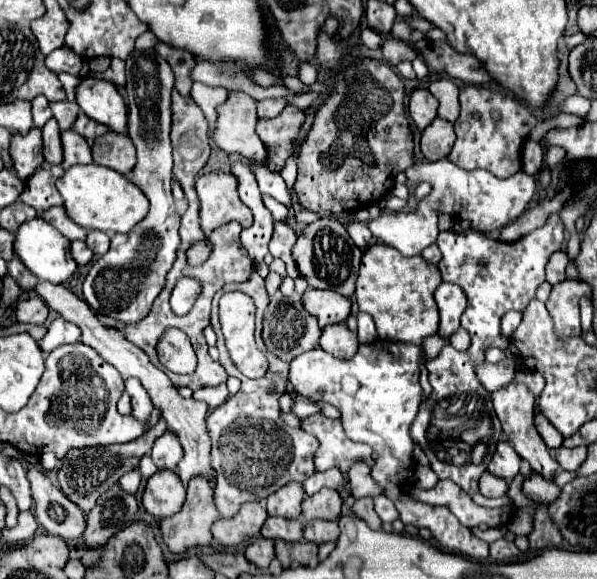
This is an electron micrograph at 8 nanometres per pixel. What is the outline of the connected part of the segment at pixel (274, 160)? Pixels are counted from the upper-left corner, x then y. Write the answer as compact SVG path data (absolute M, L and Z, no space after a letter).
M285 106L283 112L267 122L257 124L257 136L263 140L267 148L269 162L257 162L255 165L265 166L271 172L281 172L287 158L295 154L295 142L301 132L305 114L295 106Z

